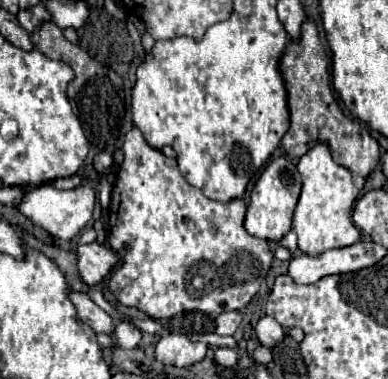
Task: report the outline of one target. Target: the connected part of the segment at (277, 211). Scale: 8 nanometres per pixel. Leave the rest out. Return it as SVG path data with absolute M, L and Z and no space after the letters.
M288 157L272 159L250 193L250 205L244 221L246 231L266 241L280 241L292 229L292 211L296 209L296 199L300 197L300 183L300 173L296 171L294 161Z

